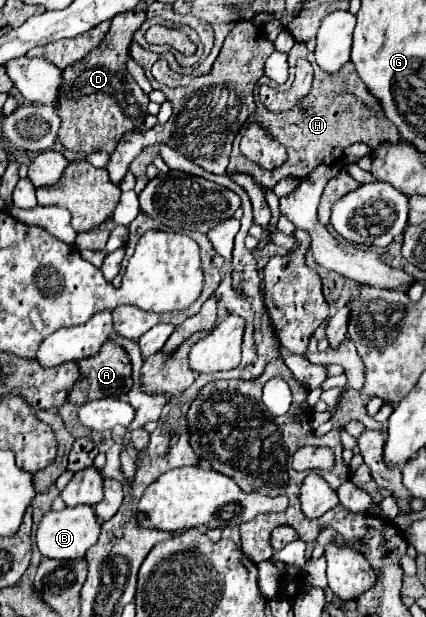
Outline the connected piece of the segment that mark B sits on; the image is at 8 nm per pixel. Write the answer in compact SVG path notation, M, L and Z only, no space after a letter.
M80 504L74 508L64 508L62 512L48 512L36 530L36 546L44 558L52 560L76 560L84 558L90 546L96 544L100 534L100 520L94 514L92 506Z

